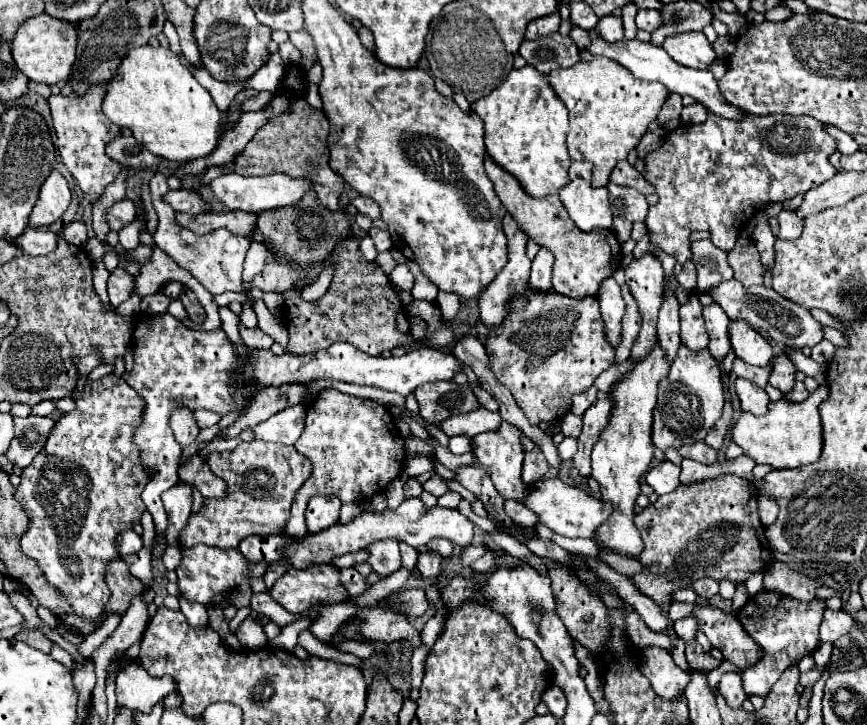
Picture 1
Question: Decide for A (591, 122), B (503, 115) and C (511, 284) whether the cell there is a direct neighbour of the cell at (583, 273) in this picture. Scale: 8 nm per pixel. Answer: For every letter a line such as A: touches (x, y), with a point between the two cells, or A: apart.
A: apart
B: touches (517, 178)
C: touches (518, 224)

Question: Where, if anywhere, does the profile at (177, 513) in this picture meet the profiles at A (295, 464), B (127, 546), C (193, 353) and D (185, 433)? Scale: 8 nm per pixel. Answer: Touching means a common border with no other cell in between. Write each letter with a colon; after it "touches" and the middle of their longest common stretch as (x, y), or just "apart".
A: touches (181, 528)
B: apart
C: touches (165, 510)
D: apart

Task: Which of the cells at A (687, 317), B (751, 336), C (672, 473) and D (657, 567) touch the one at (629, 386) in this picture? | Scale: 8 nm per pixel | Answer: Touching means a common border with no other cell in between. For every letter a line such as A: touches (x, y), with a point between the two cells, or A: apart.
A: apart
B: apart
C: touches (647, 470)
D: touches (640, 534)

